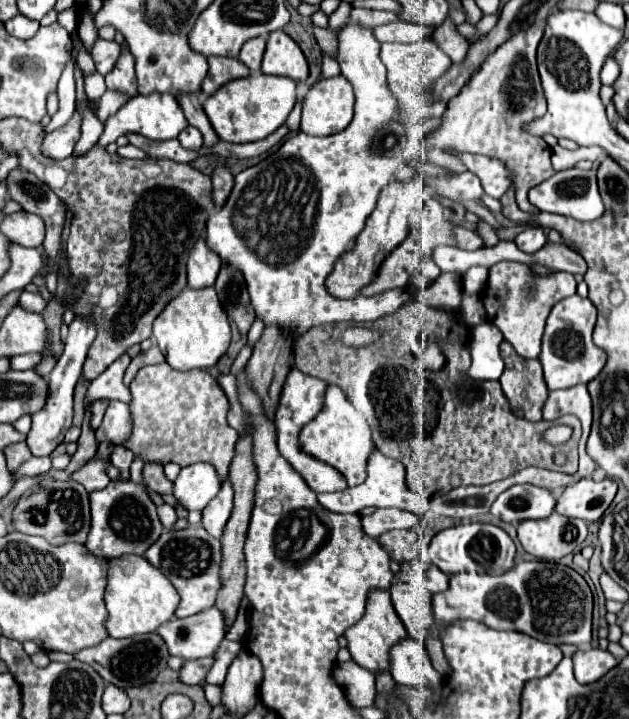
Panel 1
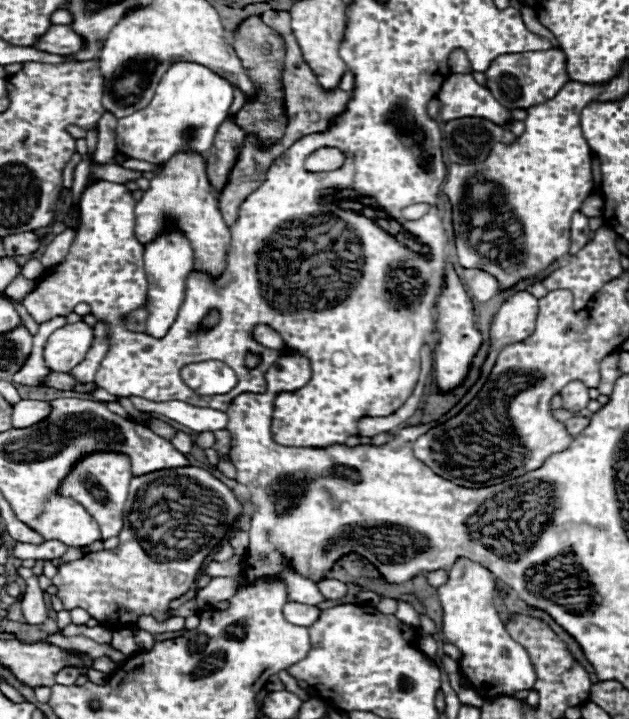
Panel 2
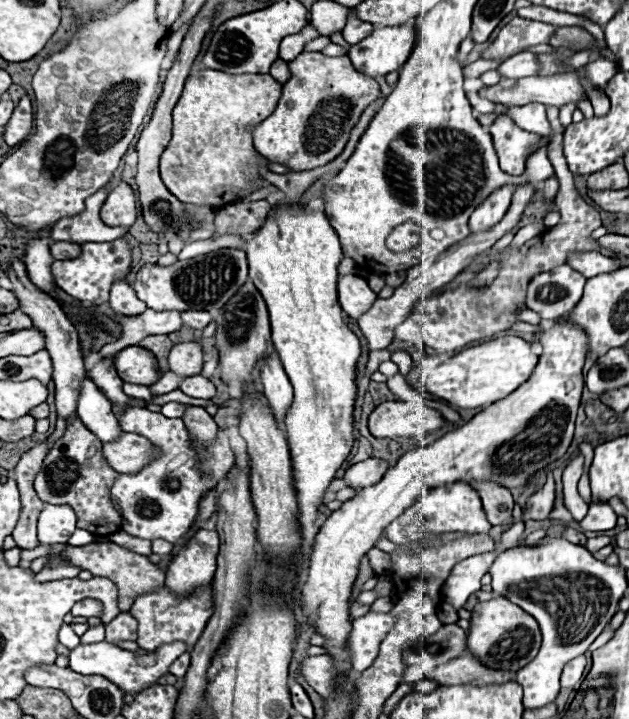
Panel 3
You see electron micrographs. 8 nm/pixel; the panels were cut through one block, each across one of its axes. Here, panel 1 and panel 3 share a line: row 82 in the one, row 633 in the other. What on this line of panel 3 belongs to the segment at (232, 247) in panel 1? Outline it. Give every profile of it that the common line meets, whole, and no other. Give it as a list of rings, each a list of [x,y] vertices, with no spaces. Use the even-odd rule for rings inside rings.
[[[368,612],[352,622],[348,648],[352,650],[354,670],[364,672],[378,656],[378,646],[396,620],[390,612]]]

